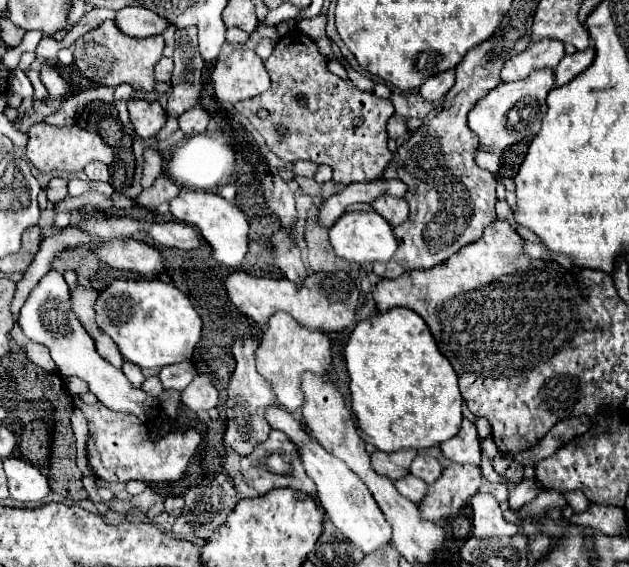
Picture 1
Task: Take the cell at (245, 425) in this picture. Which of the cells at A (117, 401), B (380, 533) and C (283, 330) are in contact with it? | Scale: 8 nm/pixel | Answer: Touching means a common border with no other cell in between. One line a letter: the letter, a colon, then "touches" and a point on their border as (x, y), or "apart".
A: apart
B: touches (265, 417)
C: touches (262, 374)

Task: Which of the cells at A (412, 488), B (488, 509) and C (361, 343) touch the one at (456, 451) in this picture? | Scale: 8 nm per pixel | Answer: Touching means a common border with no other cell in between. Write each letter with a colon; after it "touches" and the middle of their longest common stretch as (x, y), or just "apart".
A: apart
B: apart
C: touches (453, 436)

